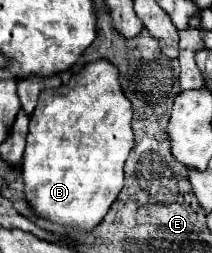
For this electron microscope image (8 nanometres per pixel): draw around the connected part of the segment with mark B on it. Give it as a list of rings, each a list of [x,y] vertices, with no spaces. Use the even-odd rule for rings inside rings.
[[[106,59],[86,63],[78,73],[70,77],[68,83],[56,89],[44,89],[40,93],[38,105],[30,115],[28,143],[22,159],[24,195],[34,207],[36,215],[84,231],[90,231],[104,219],[108,207],[124,187],[122,169],[130,149],[134,147],[132,115],[132,103],[120,87],[118,67]]]

